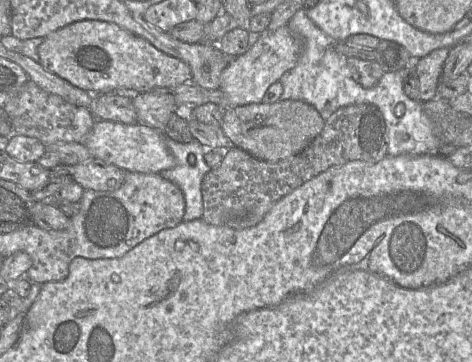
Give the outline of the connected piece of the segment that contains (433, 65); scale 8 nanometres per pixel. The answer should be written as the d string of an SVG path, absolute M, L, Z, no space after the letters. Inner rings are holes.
M439 48L428 55L414 59L415 72L419 79L419 101L426 102L437 97L443 65L451 48Z

